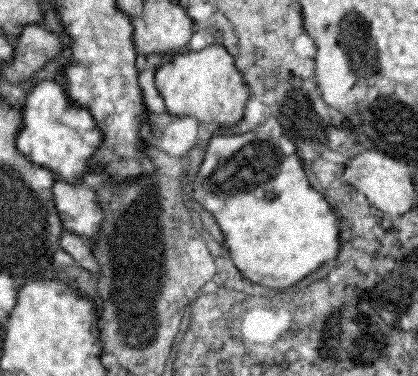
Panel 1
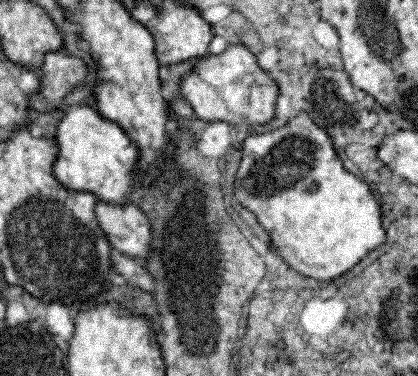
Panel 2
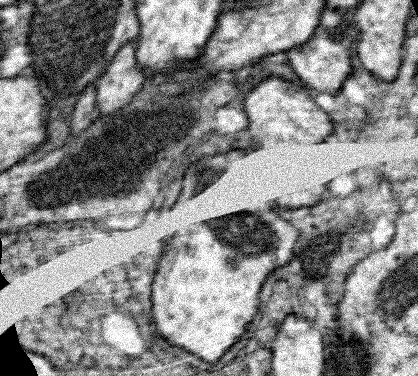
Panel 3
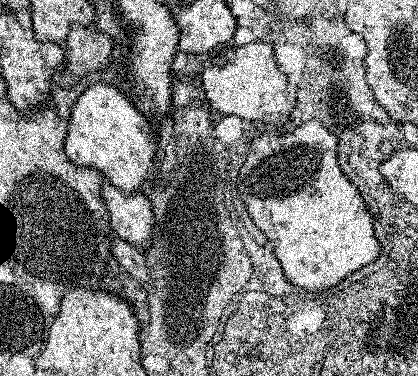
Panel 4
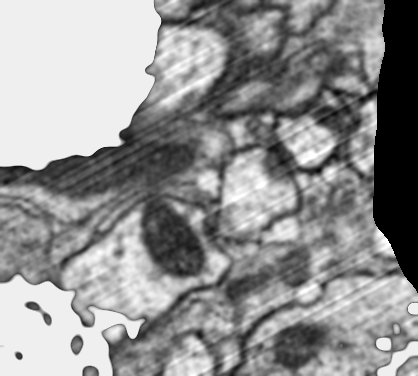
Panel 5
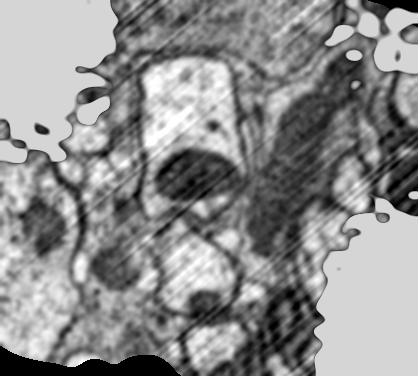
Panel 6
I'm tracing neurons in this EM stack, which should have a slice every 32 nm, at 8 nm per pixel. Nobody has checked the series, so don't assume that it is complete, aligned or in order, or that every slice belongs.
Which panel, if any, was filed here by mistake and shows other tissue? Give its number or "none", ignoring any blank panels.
none

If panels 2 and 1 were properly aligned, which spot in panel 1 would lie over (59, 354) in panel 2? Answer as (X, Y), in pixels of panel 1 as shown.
(0, 327)

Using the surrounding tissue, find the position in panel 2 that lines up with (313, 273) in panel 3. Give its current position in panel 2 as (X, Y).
(346, 115)

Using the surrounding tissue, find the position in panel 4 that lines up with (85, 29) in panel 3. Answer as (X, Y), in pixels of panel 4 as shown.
(56, 216)

